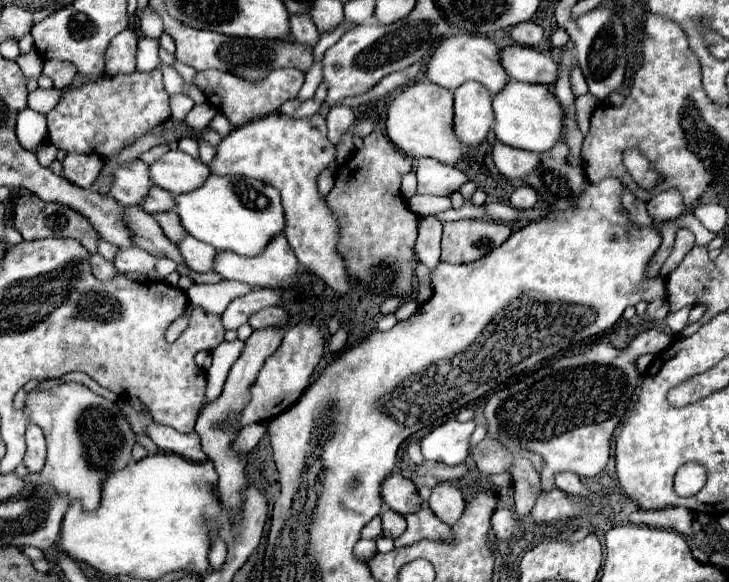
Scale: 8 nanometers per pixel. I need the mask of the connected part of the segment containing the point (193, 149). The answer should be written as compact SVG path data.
M181 138L179 140L179 150L193 156L193 158L199 158L199 148L197 148L197 142L193 138Z

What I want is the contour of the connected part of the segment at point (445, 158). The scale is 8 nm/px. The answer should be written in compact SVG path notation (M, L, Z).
M413 82L401 90L389 104L385 130L389 140L409 158L435 158L445 164L455 164L467 148L453 136L453 92L433 82Z

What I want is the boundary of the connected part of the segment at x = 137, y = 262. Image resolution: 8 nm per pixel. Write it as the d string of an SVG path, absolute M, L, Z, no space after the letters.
M129 246L129 248L119 248L113 264L115 268L125 274L125 272L145 272L149 274L149 278L155 278L155 256L151 256L149 252L137 248L137 246Z

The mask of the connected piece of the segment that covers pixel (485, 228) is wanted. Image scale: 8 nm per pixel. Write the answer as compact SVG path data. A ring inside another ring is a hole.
M489 220L447 222L443 228L441 260L449 264L475 262L477 258L489 254L493 248L503 244L511 232L511 226Z

